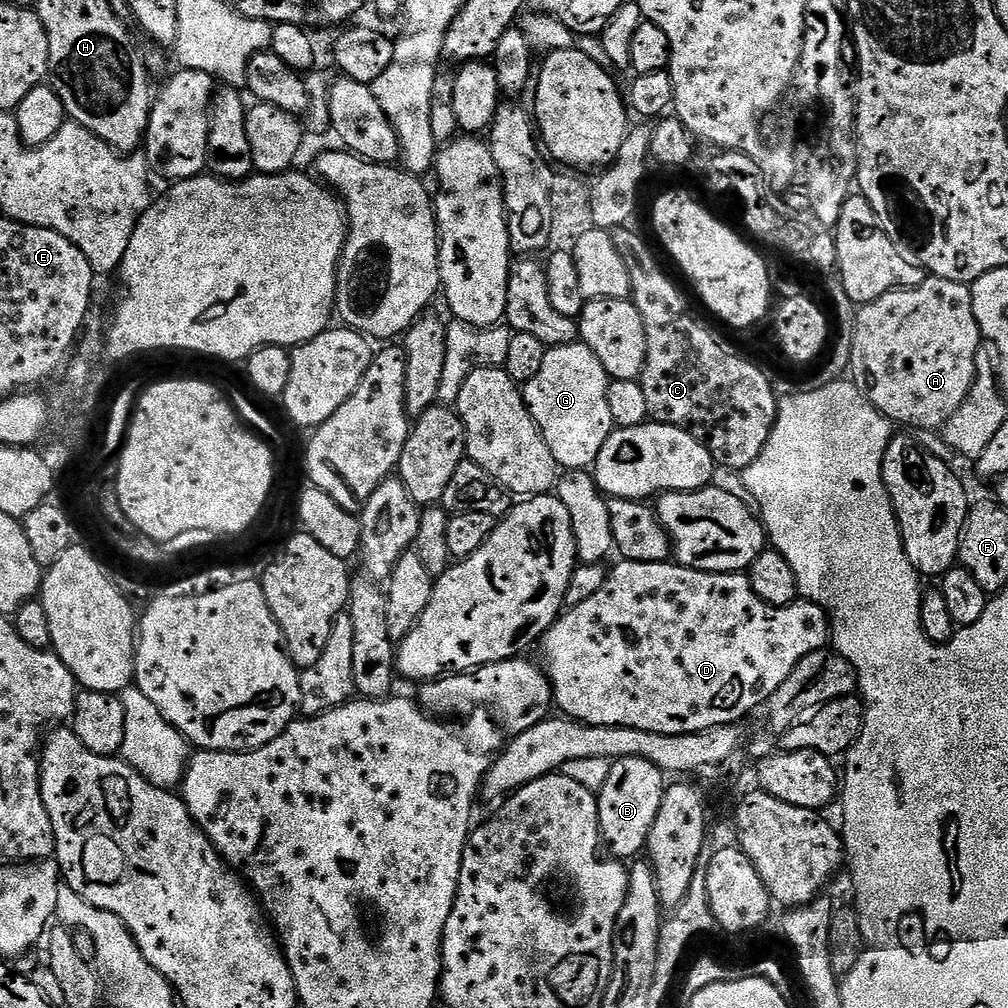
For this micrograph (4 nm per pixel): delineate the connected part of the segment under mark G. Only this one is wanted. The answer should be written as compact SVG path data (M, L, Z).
M577 342L549 348L538 374L523 385L530 418L534 418L546 446L550 446L550 454L554 454L554 462L561 469L591 469L602 446L606 446L606 438L614 431L610 402L606 399L609 383L610 378L594 350Z

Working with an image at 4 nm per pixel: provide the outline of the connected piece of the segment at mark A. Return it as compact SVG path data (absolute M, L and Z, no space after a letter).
M928 276L914 288L887 292L882 298L863 305L857 311L850 379L857 390L893 425L905 424L915 430L940 430L952 417L954 410L962 406L966 394L970 394L980 347L982 337L974 318L971 287L950 282L946 278Z

